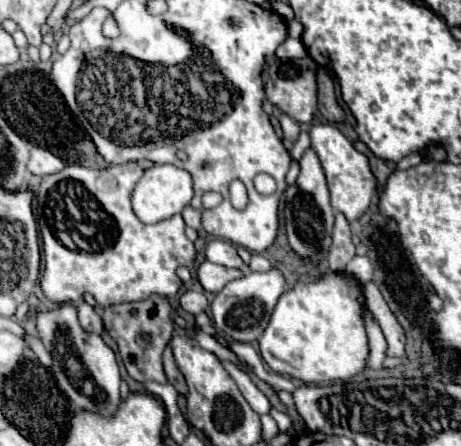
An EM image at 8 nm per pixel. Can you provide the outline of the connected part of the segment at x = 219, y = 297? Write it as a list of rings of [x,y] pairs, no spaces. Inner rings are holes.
[[[276,266],[266,272],[248,272],[242,278],[232,280],[230,284],[224,286],[222,292],[216,294],[214,302],[210,304],[216,330],[222,336],[226,336],[230,340],[238,340],[238,342],[252,342],[252,340],[260,338],[260,334],[268,326],[270,314],[272,314],[280,294],[284,292],[284,286],[286,286],[284,274]],[[226,316],[228,316],[228,324],[226,324]]]

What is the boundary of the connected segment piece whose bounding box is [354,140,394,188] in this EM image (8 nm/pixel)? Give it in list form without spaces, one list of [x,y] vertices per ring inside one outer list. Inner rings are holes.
[[[356,140],[354,142],[354,146],[360,150],[360,152],[364,152],[366,156],[368,156],[368,160],[370,160],[370,166],[372,166],[372,172],[378,176],[378,182],[380,182],[380,188],[384,186],[384,182],[386,182],[386,178],[394,172],[394,166],[390,164],[390,162],[386,162],[386,160],[380,160],[364,142],[360,142],[360,140]]]

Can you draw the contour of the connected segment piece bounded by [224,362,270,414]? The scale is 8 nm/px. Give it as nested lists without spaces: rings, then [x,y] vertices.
[[[224,362],[224,368],[232,374],[232,378],[236,380],[240,392],[244,394],[244,398],[248,400],[248,404],[252,406],[252,410],[258,412],[258,414],[268,414],[270,402],[268,402],[268,398],[258,390],[258,386],[250,380],[250,376],[248,376],[246,372],[238,370],[238,368],[236,368],[234,364],[230,364],[230,362]]]

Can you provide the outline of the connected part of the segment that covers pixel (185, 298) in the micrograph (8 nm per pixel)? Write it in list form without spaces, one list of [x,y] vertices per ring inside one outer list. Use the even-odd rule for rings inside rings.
[[[186,290],[182,296],[180,296],[180,304],[182,304],[182,308],[186,310],[186,312],[190,312],[190,314],[200,314],[200,312],[204,312],[206,308],[208,308],[208,300],[206,300],[206,296],[202,294],[202,292],[196,292],[196,290]]]

